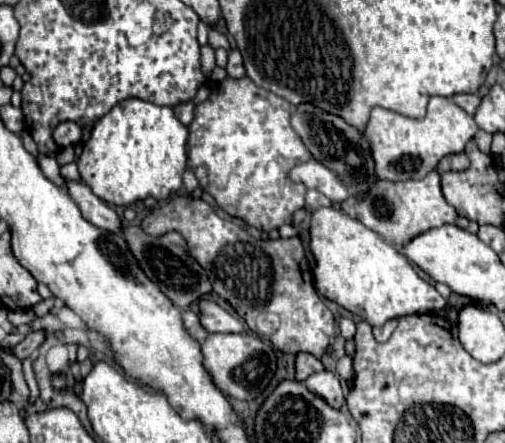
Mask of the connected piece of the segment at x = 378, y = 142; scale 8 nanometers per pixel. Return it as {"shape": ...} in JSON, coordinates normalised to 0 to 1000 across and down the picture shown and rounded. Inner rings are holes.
{"shape":[[[855,219],[840,269],[812,269],[756,242],[741,242],[721,305],[729,305],[729,323],[737,323],[737,359],[745,368],[749,404],[804,409],[836,404],[855,381],[863,381],[875,354],[915,345],[923,323],[935,318],[935,309],[943,305],[943,296],[947,282],[939,264],[915,251],[903,233],[895,233],[895,223]]]}

